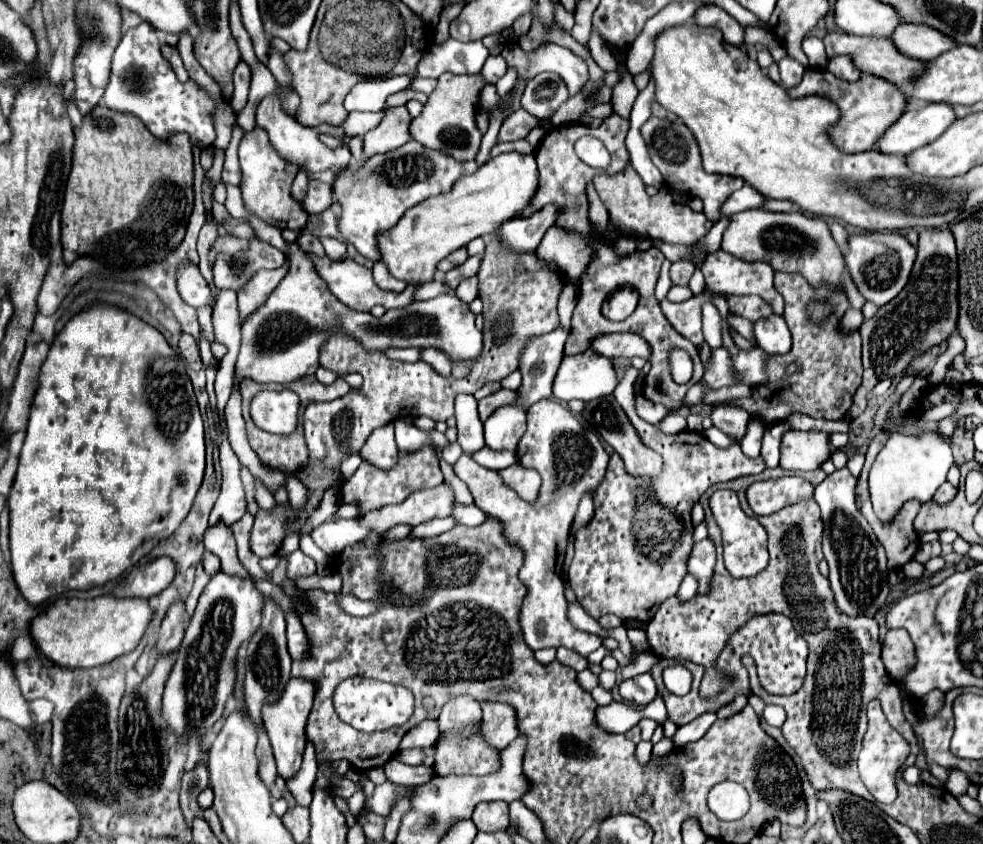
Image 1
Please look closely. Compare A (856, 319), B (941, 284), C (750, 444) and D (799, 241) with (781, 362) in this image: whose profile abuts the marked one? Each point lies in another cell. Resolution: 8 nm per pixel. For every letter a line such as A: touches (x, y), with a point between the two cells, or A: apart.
A: touches (841, 329)
B: touches (861, 373)
C: touches (759, 420)
D: touches (808, 282)

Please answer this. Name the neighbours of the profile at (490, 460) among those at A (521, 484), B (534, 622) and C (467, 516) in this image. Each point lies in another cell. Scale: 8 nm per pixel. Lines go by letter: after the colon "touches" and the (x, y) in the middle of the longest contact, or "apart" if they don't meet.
A: touches (508, 466)
B: touches (482, 465)
C: apart

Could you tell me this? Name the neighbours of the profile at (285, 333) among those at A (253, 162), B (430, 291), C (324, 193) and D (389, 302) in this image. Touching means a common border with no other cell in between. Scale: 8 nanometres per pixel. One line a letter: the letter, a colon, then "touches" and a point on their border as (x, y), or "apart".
A: touches (251, 211)
B: touches (433, 297)
C: apart
D: touches (330, 290)

